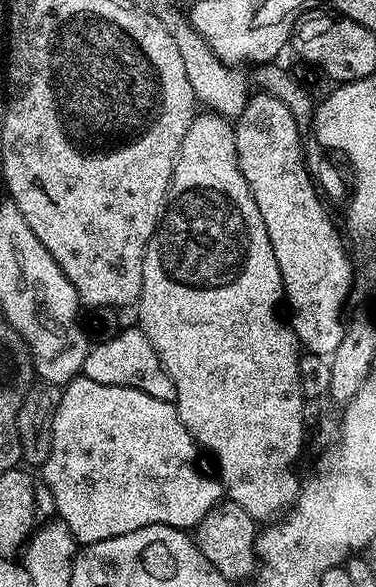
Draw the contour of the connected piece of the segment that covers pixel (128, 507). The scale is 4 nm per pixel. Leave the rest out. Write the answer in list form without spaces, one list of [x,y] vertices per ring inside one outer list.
[[[76,376],[62,387],[57,404],[57,412],[51,421],[51,447],[49,458],[41,467],[43,482],[51,493],[51,502],[55,505],[58,521],[64,522],[73,532],[76,543],[86,544],[97,540],[109,540],[113,536],[125,536],[125,532],[137,532],[137,528],[149,528],[153,524],[165,524],[178,530],[190,531],[198,526],[199,521],[221,501],[225,491],[214,477],[199,471],[200,447],[195,438],[187,431],[185,424],[181,424],[181,416],[176,412],[174,405],[165,400],[157,400],[140,390],[114,386],[113,384],[97,384],[97,380],[89,380],[82,376]]]

